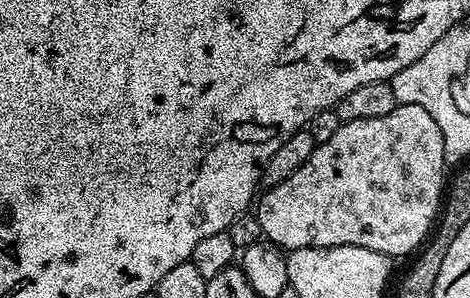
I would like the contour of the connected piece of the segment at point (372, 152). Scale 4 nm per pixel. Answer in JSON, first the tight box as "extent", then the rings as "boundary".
{"extent":[256,103,448,257],"boundary":[[[399,103],[397,107],[392,109],[392,113],[388,113],[384,117],[372,117],[364,121],[343,123],[340,129],[336,129],[334,136],[328,137],[328,141],[315,146],[310,159],[305,161],[304,165],[296,170],[296,173],[292,173],[287,180],[280,181],[280,185],[266,187],[261,192],[260,198],[256,203],[256,214],[260,221],[260,229],[263,236],[273,243],[275,247],[285,249],[287,252],[304,249],[305,247],[363,247],[364,249],[379,251],[380,254],[387,257],[406,255],[409,251],[414,250],[414,252],[417,252],[427,242],[428,236],[431,234],[432,228],[440,215],[440,204],[444,199],[442,178],[445,177],[446,170],[448,170],[444,155],[444,145],[444,137],[441,135],[440,128],[436,125],[432,114],[428,113],[425,108],[421,108],[420,105]]]}

